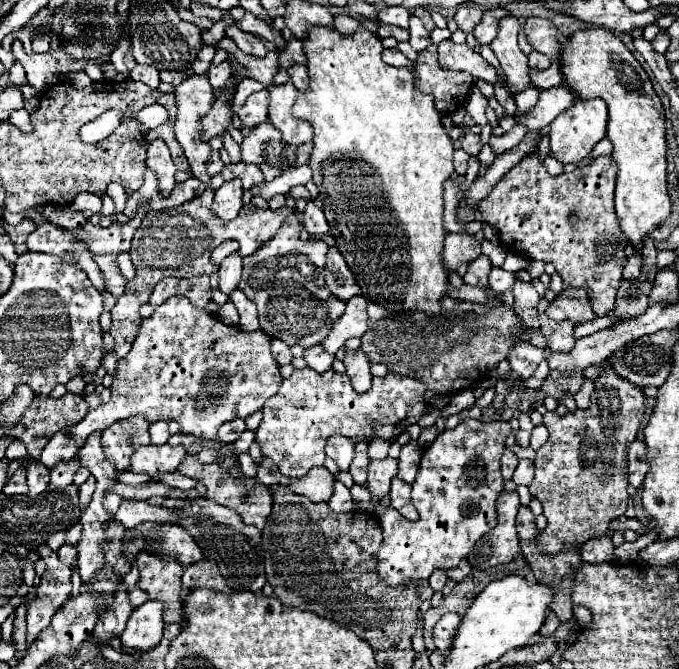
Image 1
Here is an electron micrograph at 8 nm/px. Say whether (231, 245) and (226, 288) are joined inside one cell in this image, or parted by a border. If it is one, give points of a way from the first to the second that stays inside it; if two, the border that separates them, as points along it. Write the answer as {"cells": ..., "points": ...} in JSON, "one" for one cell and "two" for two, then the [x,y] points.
{"cells":"two","points":[[219,266],[223,263],[223,260],[225,260],[225,258],[229,256],[229,254],[233,254],[233,252],[239,252]]}

